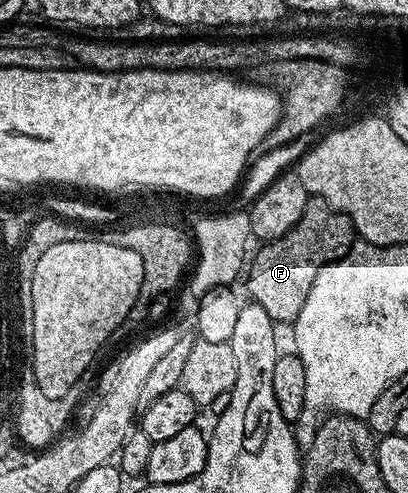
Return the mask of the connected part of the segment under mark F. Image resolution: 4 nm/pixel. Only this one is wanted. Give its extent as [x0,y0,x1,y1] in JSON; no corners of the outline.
[247,198,357,324]

